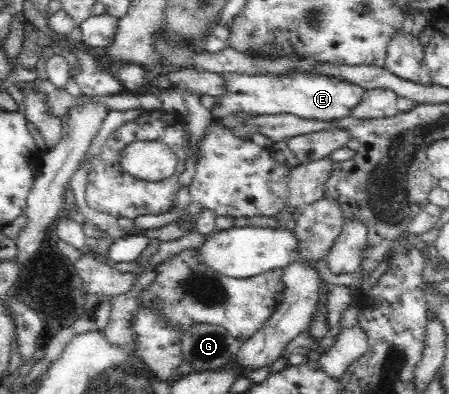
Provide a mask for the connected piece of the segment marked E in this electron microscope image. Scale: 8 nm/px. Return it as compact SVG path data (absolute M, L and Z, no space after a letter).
M296 71L287 75L238 75L228 73L223 76L228 84L228 92L222 98L216 98L216 107L212 117L221 120L237 112L252 115L280 116L292 114L298 119L311 122L336 122L352 117L354 108L361 102L365 91L348 82L327 78L316 73Z

